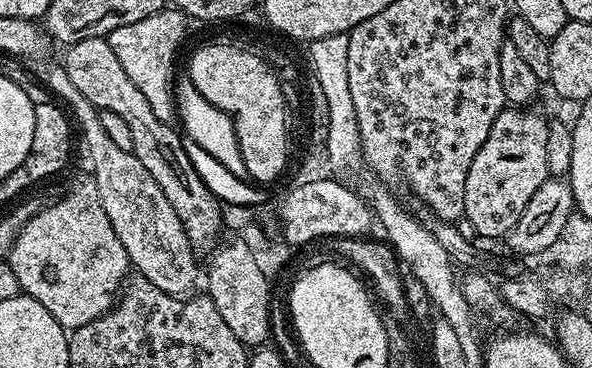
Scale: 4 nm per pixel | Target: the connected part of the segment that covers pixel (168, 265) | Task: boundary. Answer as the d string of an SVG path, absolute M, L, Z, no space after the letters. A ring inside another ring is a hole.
M55 61L42 67L42 79L47 83L48 87L56 94L53 94L58 100L64 103L68 112L73 116L76 126L83 128L83 141L87 144L87 157L91 160L91 169L93 180L97 187L97 195L101 195L101 207L105 207L105 215L109 215L109 223L113 223L113 231L117 231L117 239L121 239L121 247L125 247L128 262L133 266L134 272L138 276L149 279L149 283L153 283L153 287L161 287L161 291L165 291L174 297L186 298L192 292L191 289L195 285L195 280L200 280L201 269L195 266L196 250L192 249L187 236L185 235L185 227L183 221L177 219L177 211L173 211L173 203L169 203L169 199L165 199L165 191L161 191L161 187L157 187L157 179L153 179L153 175L149 175L149 171L145 171L141 159L137 159L137 155L129 149L117 147L117 143L113 143L113 139L109 139L109 135L105 135L105 127L101 127L101 119L99 118L100 110L95 105L89 103L87 96L82 95L69 80L69 73L62 65L62 62Z

